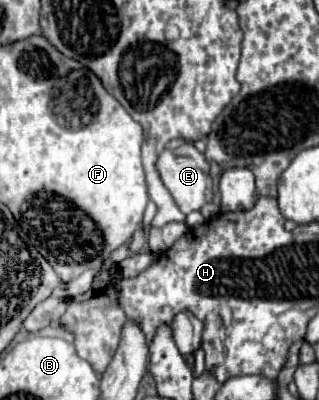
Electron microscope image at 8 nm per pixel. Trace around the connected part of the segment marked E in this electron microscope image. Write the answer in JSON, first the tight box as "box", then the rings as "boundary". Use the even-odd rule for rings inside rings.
{"box":[157,143,213,215],"boundary":[[[183,143],[179,149],[171,151],[165,149],[159,159],[157,159],[157,171],[161,175],[163,185],[167,187],[167,191],[171,193],[171,197],[175,199],[177,207],[187,215],[191,211],[201,209],[207,201],[211,201],[213,197],[213,181],[209,177],[209,163],[205,161],[203,153],[199,153],[193,143]]]}

